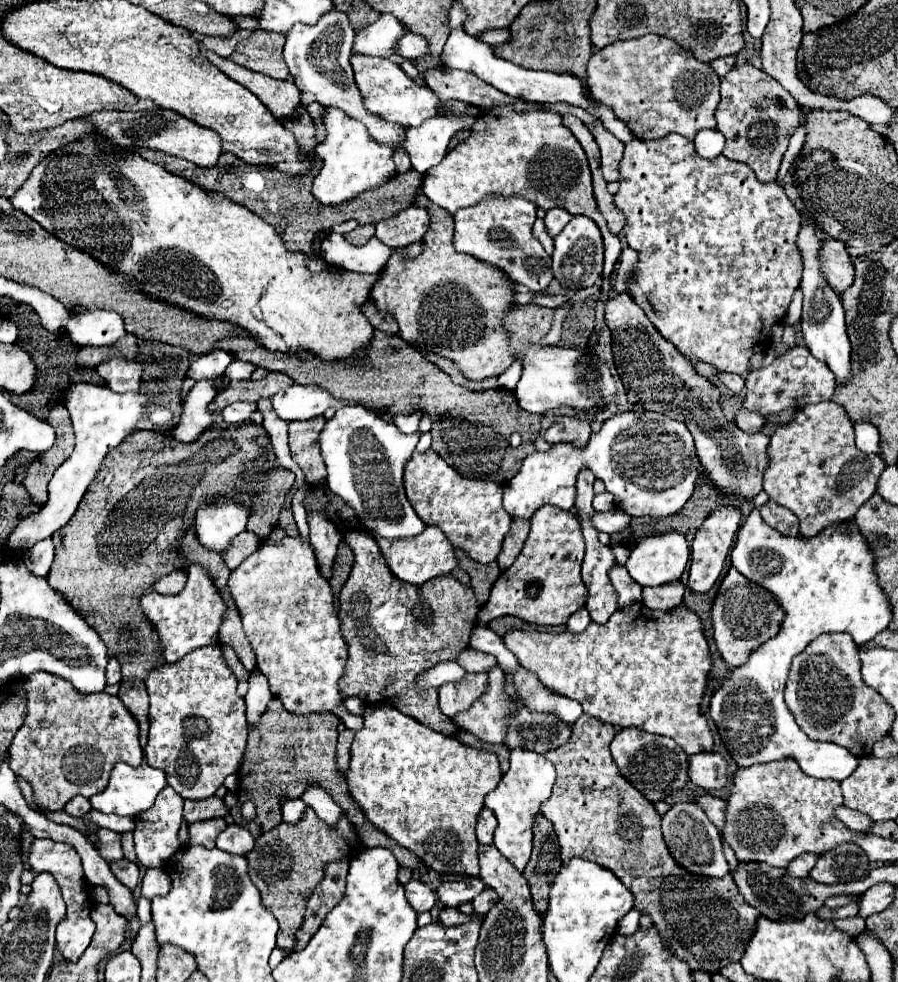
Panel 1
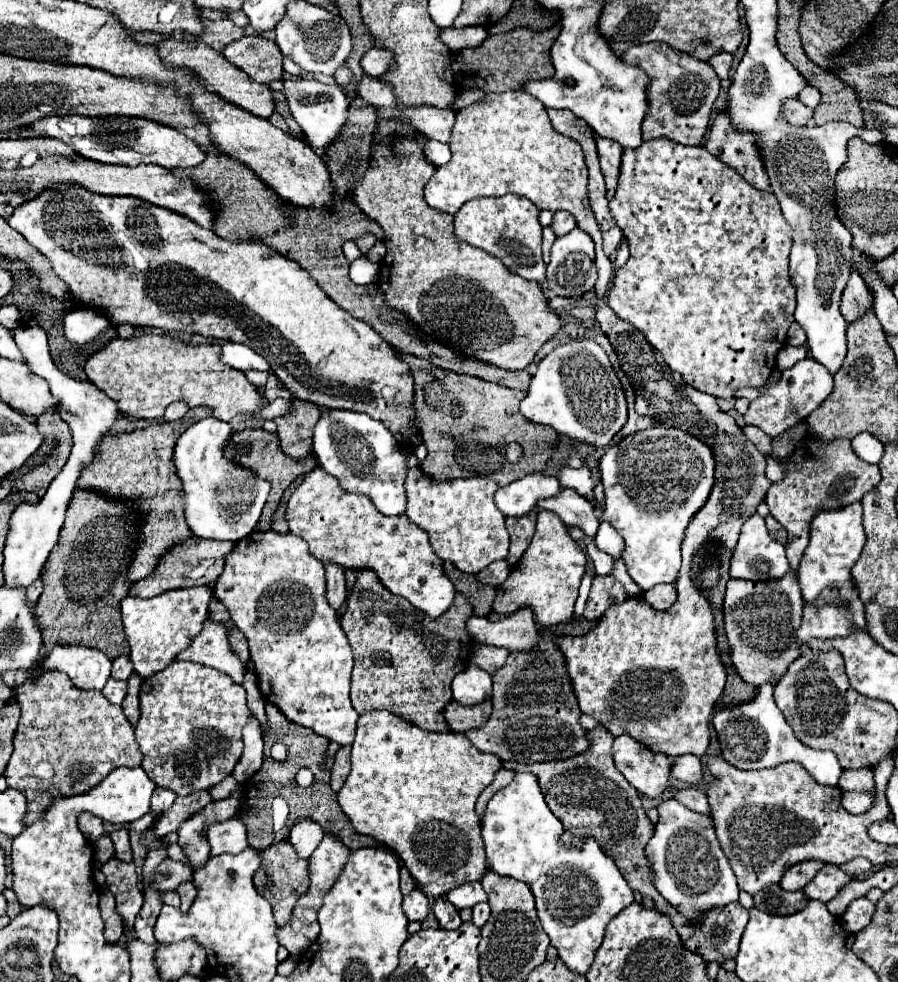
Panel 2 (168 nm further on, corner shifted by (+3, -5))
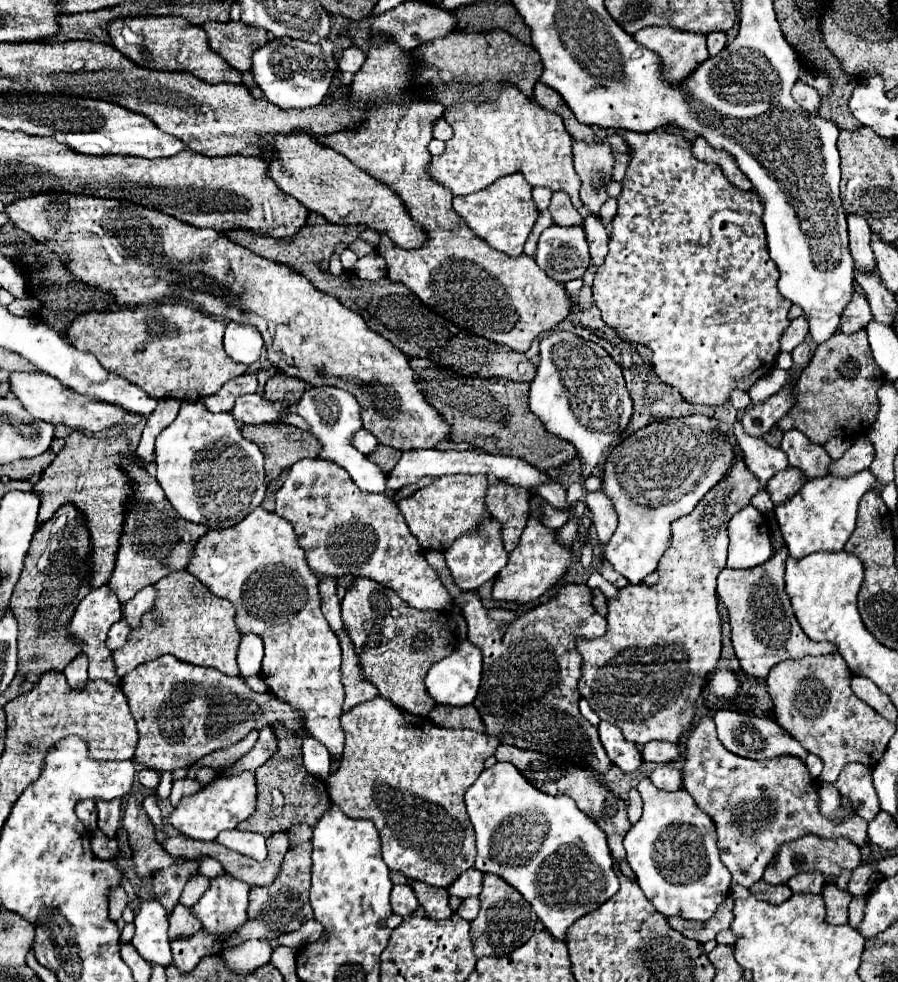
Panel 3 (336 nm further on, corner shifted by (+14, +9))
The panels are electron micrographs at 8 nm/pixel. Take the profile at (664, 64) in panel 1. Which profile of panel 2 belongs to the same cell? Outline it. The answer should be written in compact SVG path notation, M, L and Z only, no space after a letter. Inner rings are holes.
M662 42L632 46L628 52L622 54L622 58L626 64L644 68L646 74L650 76L648 86L650 112L642 124L644 140L668 138L684 146L698 146L708 130L710 112L720 94L720 78L712 70L712 66Z

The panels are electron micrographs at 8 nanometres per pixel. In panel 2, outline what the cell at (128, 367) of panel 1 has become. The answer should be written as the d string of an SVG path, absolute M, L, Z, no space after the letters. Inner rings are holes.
M140 334L126 340L114 338L88 358L84 372L92 384L116 400L122 412L136 418L158 420L164 416L168 404L182 400L188 408L204 406L212 410L214 418L228 422L240 412L254 412L262 406L262 400L244 372L220 362L220 350L220 344L192 346L170 334Z

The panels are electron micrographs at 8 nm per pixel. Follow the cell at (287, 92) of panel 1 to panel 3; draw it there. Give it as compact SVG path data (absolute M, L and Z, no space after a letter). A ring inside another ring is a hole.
M153 16L153 18L123 18L109 24L111 44L117 46L129 60L139 66L155 70L185 70L209 84L243 84L241 74L231 68L207 42L207 34L201 26L193 26L187 20L173 16Z

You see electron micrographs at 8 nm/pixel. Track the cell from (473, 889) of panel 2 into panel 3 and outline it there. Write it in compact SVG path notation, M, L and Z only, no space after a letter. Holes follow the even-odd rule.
M469 868L447 890L449 890L451 896L457 896L457 898L479 896L479 892L481 892L481 880L483 880L483 872L479 872L475 868Z

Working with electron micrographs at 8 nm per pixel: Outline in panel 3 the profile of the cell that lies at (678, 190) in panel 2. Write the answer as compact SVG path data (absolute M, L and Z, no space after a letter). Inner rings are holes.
M619 130L617 134L627 142L631 160L629 160L629 166L627 166L627 174L621 182L623 190L617 196L619 210L617 210L617 216L613 218L609 254L605 258L605 264L601 264L595 272L593 302L601 310L605 324L609 324L617 332L619 338L623 338L625 342L643 344L643 346L653 350L651 362L653 362L657 376L665 384L677 388L685 396L687 402L707 404L707 406L723 404L725 400L729 400L731 390L735 390L735 388L747 390L751 384L755 384L761 376L765 376L773 368L775 356L779 354L779 338L781 338L783 330L789 326L787 312L789 312L791 304L777 290L779 272L777 272L777 264L773 264L773 260L769 258L765 228L763 228L763 222L761 222L763 202L759 200L755 190L745 192L745 190L739 190L737 186L733 186L725 178L721 166L697 160L691 152L691 142L687 142L683 136L671 134L667 130L653 130L653 132L645 132L645 134L621 132Z

